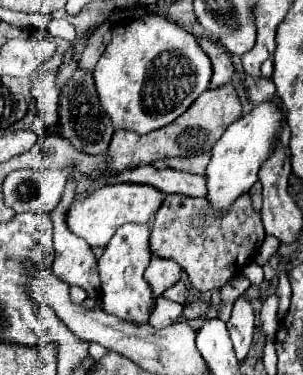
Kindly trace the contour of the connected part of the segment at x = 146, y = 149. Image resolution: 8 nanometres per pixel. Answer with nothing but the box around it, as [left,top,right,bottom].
[107,84,243,172]

